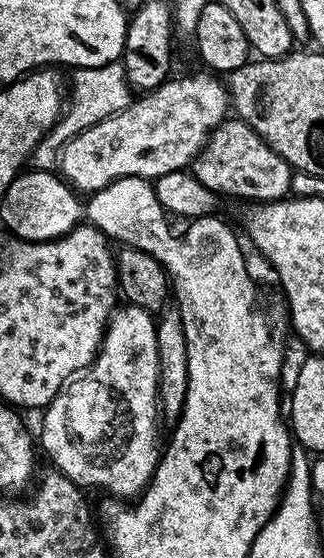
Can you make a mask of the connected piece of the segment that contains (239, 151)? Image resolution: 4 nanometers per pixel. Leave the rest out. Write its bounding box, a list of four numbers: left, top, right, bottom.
[191,118,295,203]

